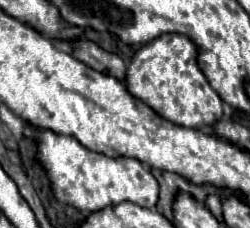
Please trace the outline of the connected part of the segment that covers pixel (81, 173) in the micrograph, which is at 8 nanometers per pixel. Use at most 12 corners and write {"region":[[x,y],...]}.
{"region":[[27,124],[59,202],[83,212],[155,208],[139,160]]}

